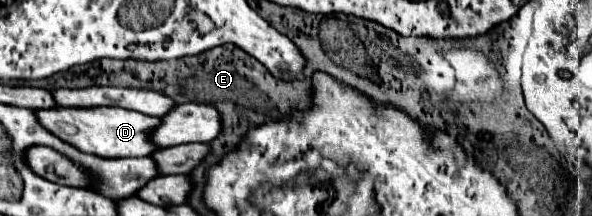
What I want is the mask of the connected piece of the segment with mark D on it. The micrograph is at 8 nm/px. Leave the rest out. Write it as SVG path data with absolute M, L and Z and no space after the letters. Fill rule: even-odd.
M95 107L95 109L41 109L37 117L45 129L49 129L59 139L75 145L85 153L93 153L99 157L149 157L159 147L151 141L151 131L157 129L161 123L157 117L141 115L137 111L121 109L121 107ZM59 123L69 123L77 129L75 135L67 135L59 129Z

